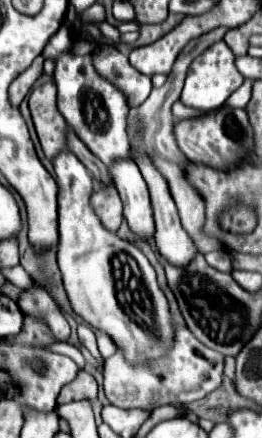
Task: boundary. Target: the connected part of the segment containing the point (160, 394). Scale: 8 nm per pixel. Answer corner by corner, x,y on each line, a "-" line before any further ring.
177,326
175,332
175,346
169,352
169,356
151,362
149,366
129,366
117,350
113,358
105,360
105,372
103,372
103,388
105,396
111,404
119,408
141,408
141,410
153,410
163,404
189,404
193,400
205,398
209,392
213,392
223,378
223,354
217,354
215,350
201,344
191,330

